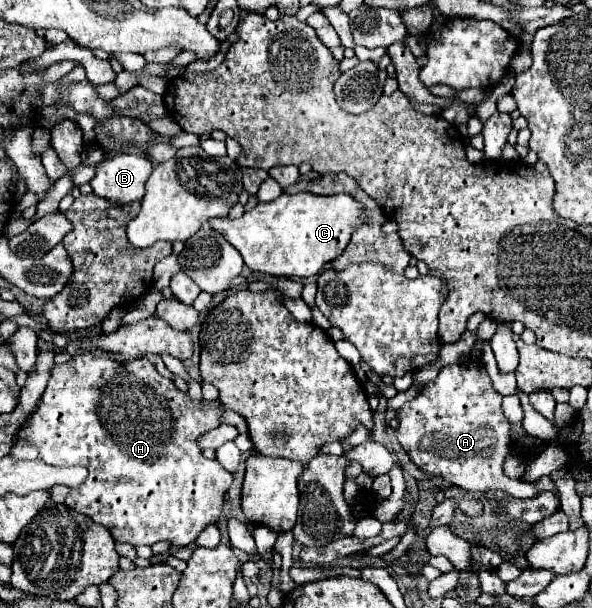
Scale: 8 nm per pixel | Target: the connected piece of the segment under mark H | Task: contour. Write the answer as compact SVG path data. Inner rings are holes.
M83 350L69 362L51 368L51 378L39 406L23 424L19 436L33 442L47 464L87 466L89 476L77 488L71 488L65 504L107 526L115 540L133 546L151 546L167 540L171 546L183 548L195 542L205 526L219 520L225 492L233 482L233 476L217 460L207 460L197 446L197 438L221 422L219 402L195 402L171 378L161 376L147 358L117 362L109 356Z

